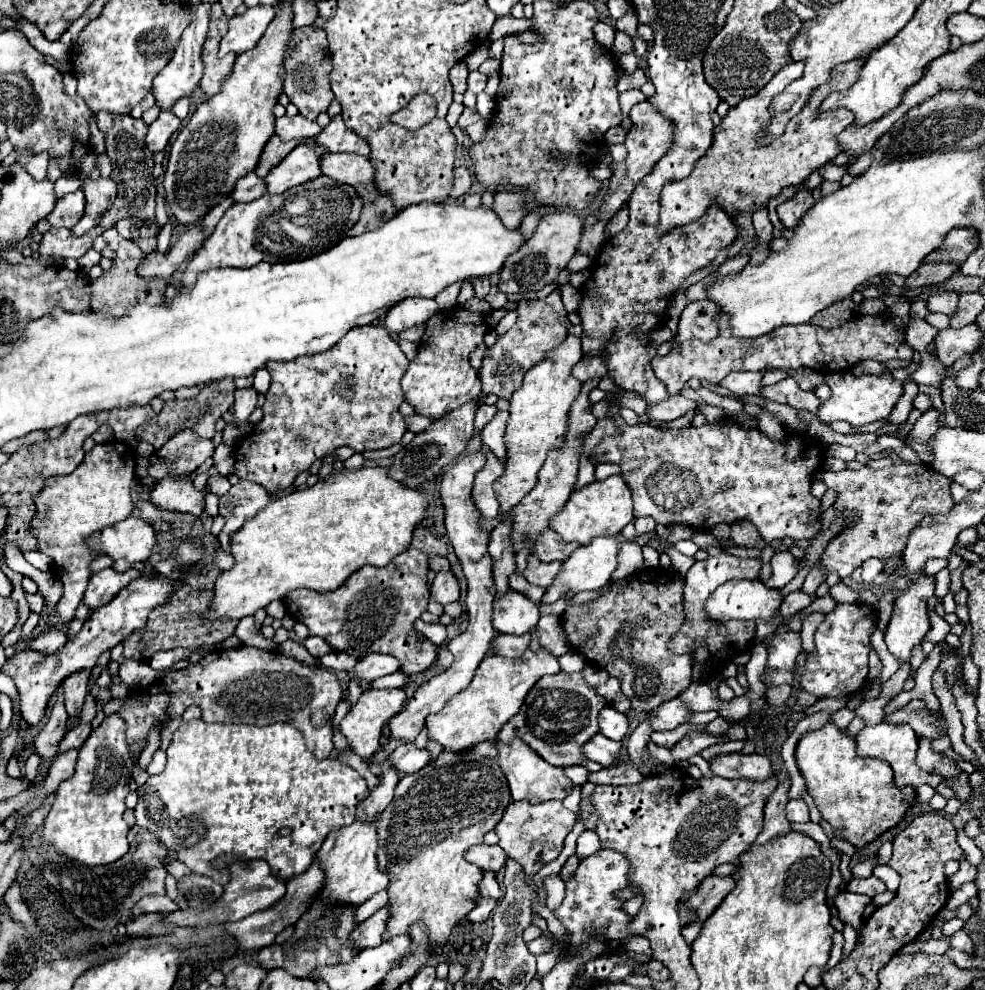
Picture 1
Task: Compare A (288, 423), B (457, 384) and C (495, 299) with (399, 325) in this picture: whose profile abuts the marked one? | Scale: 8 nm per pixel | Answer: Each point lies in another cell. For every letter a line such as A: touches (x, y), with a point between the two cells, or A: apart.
A: touches (389, 331)
B: touches (433, 315)
C: apart

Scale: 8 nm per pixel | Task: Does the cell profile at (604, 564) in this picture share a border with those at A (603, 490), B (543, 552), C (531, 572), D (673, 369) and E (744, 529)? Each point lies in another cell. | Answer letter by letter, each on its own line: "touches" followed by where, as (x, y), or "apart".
A: touches (597, 537)
B: touches (570, 554)
C: touches (556, 576)
D: apart
E: apart

